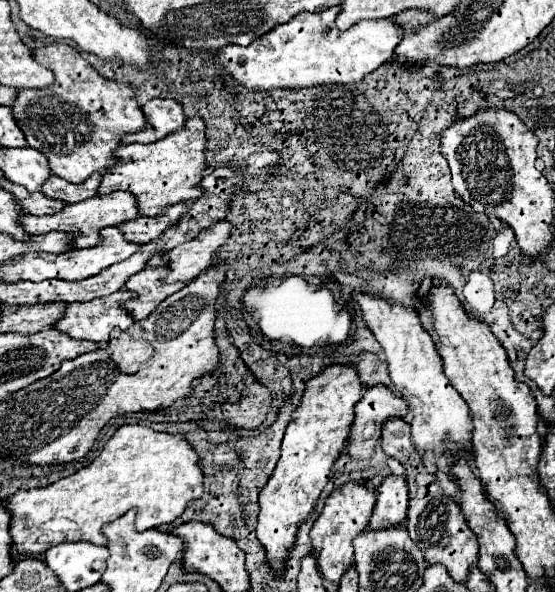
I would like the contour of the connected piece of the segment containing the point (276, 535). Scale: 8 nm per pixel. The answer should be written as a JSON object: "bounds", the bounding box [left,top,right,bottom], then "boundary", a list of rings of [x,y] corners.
{"bounds":[256,364,362,572],"boundary":[[[330,364],[316,378],[306,382],[304,398],[294,410],[282,440],[282,456],[278,466],[260,492],[260,516],[256,536],[266,548],[270,566],[282,572],[288,552],[294,546],[296,532],[314,512],[318,496],[328,482],[332,464],[342,452],[350,426],[354,422],[354,406],[362,398],[362,382],[352,364]]]}

